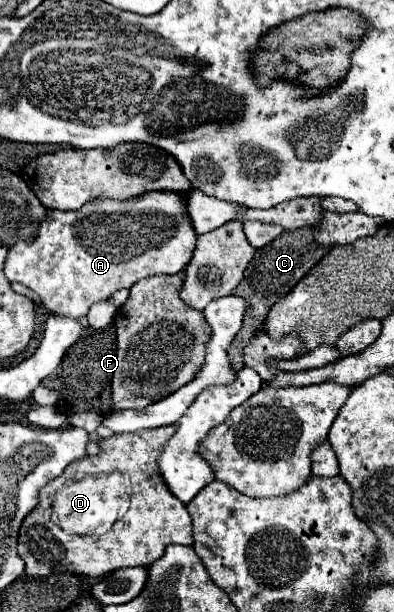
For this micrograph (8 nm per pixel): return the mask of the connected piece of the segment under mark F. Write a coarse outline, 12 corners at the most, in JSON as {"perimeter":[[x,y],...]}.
{"perimeter":[[184,271],[138,281],[48,387],[70,417],[142,409],[198,375],[212,329]]}

